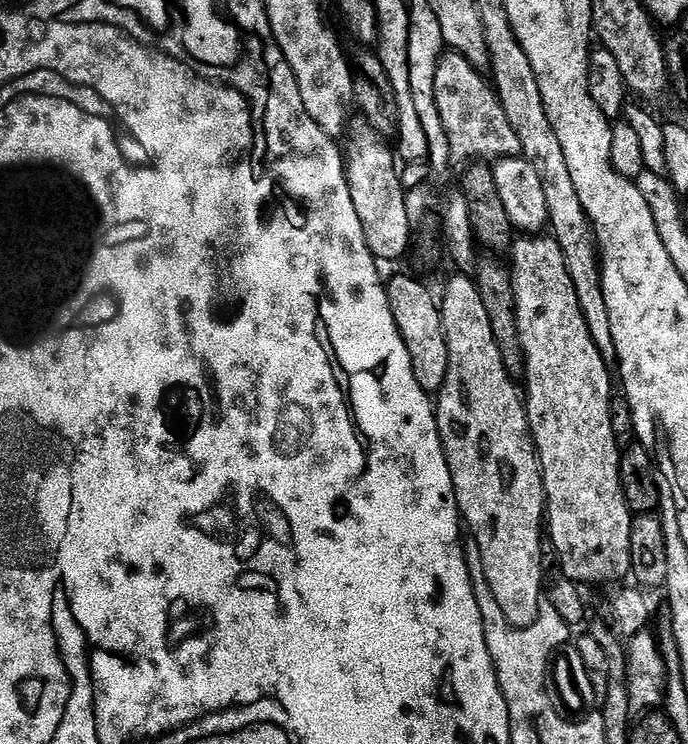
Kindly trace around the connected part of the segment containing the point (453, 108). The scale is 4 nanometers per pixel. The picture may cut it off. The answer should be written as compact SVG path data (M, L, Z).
M449 50L443 53L437 66L434 90L438 114L441 115L442 126L449 136L451 155L457 161L496 158L501 154L515 153L520 147L518 134L514 134L506 118L506 110L502 110L495 87L485 77L484 80L480 77L479 70L466 57Z

